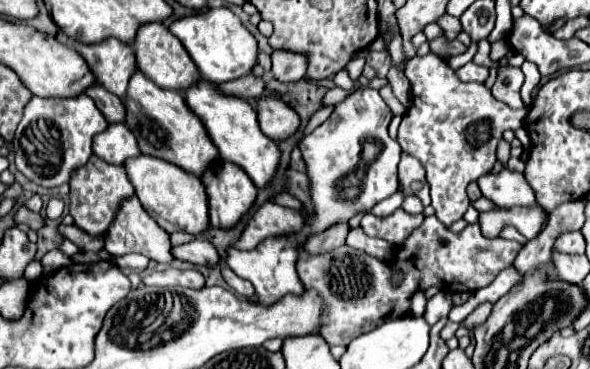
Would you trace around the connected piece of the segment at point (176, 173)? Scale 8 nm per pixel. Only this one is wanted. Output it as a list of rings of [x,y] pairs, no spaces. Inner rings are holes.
[[[149,155],[133,157],[125,163],[129,181],[135,187],[135,195],[139,197],[143,209],[163,227],[167,233],[187,231],[191,235],[203,235],[209,229],[209,205],[207,193],[203,189],[203,181],[183,169]]]

